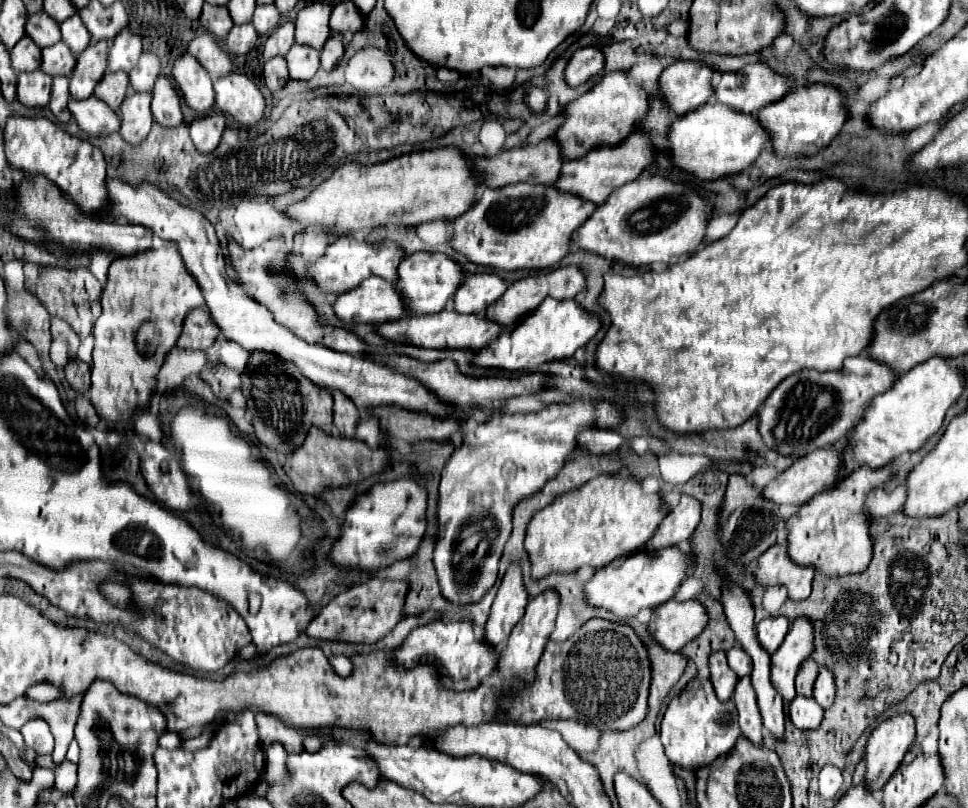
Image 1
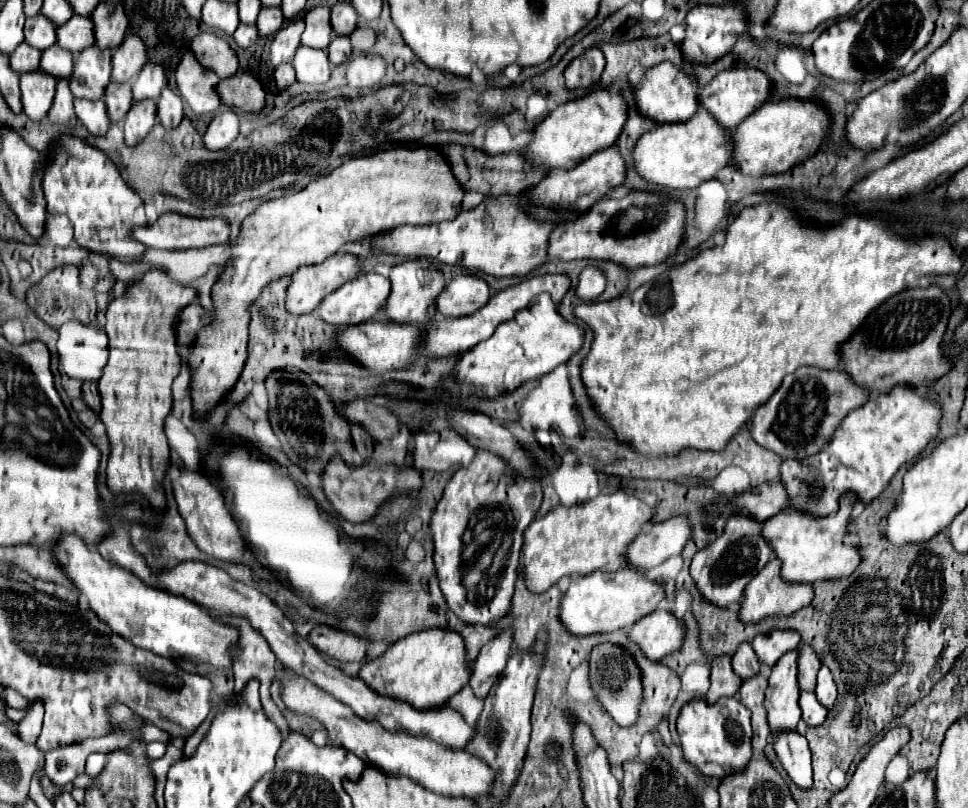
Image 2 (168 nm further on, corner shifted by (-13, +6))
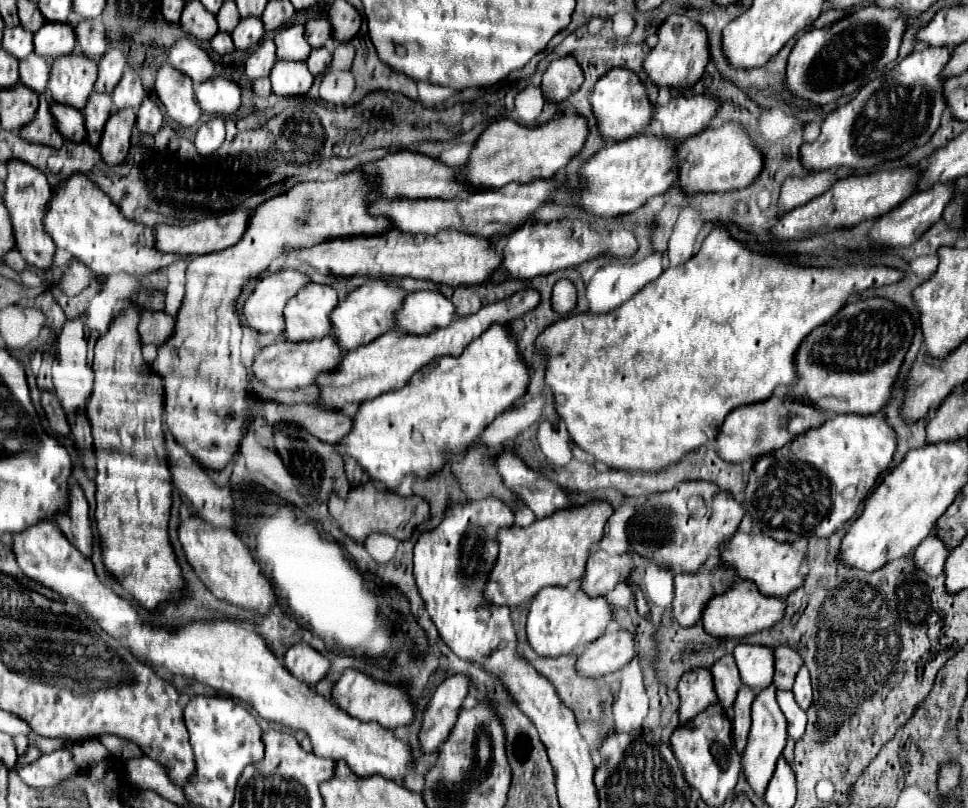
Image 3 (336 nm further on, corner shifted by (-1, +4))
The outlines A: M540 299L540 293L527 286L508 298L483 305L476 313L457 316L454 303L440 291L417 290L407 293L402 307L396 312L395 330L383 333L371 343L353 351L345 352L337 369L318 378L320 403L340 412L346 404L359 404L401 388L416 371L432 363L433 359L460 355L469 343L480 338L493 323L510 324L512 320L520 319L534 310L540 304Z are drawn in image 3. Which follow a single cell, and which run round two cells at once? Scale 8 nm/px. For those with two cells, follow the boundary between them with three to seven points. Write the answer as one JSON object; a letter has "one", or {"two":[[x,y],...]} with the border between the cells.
{"A":{"two":[[457,316],[446,326],[437,327],[426,334],[404,332],[396,329]]}}

